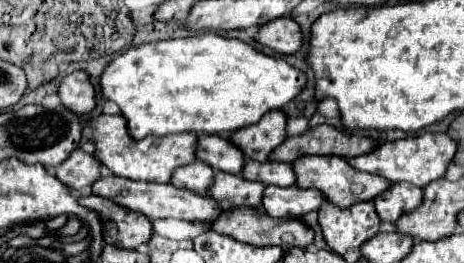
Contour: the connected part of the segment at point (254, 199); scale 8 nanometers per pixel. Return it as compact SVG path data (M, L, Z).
M217 172L209 194L217 202L221 202L223 206L257 208L261 204L265 188L267 186L261 184L261 182L249 182L249 180L243 180L241 176Z

